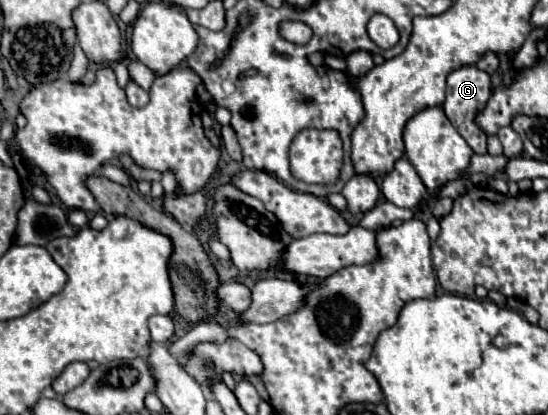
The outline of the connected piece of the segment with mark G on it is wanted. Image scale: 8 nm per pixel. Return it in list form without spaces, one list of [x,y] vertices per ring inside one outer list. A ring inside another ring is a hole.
[[[465,65],[447,75],[447,99],[443,103],[443,109],[453,123],[453,127],[463,135],[463,139],[471,145],[475,153],[487,153],[487,135],[485,131],[475,123],[477,113],[485,109],[485,103],[491,97],[491,77],[477,69],[475,65]]]

